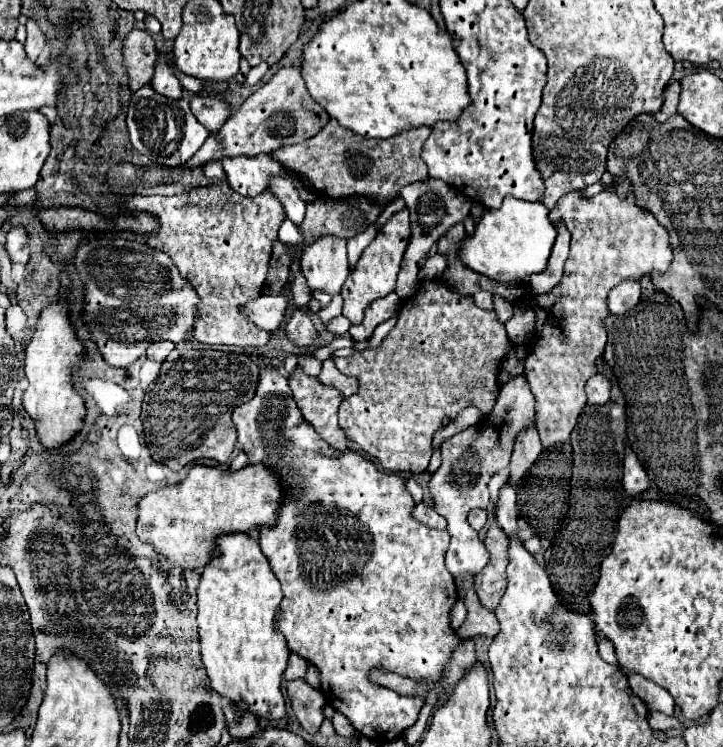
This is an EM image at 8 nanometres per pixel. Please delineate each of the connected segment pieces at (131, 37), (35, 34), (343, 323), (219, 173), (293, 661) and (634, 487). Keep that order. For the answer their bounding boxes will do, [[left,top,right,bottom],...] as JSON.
[[123,27,157,91],[25,19,45,59],[325,315,351,335],[203,163,225,179],[285,653,307,681],[623,445,649,495]]

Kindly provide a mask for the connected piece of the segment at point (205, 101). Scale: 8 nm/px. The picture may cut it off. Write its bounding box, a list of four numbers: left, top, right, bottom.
[191,95,231,133]

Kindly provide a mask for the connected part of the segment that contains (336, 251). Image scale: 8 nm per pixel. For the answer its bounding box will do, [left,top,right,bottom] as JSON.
[301,239,349,295]

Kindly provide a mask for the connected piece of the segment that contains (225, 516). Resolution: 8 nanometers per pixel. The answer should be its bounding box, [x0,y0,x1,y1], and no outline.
[137,463,281,569]

